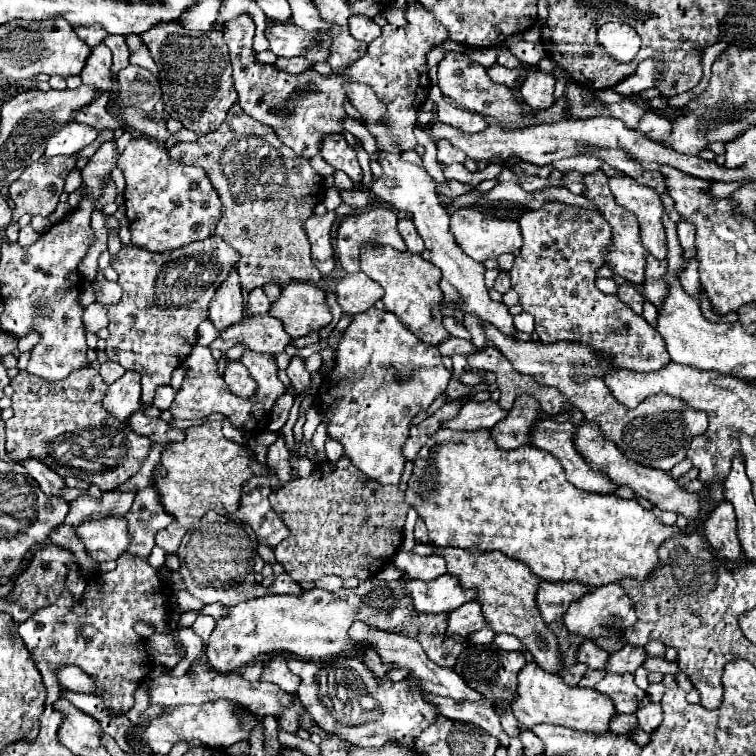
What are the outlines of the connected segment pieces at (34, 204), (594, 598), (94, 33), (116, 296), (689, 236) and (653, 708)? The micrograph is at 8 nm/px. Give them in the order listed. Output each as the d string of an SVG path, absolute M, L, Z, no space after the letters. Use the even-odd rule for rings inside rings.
M75 153L75 155L61 155L61 157L41 157L37 163L31 163L23 171L23 175L9 187L9 197L15 203L11 223L17 223L19 217L25 215L25 213L49 217L55 211L57 203L59 203L59 195L63 193L65 179L67 179L69 171L75 167L77 159L79 159L79 153Z
M609 583L609 585L593 589L591 593L581 597L579 601L575 601L567 609L563 621L571 633L579 633L579 635L595 639L595 637L615 637L615 635L623 637L625 629L631 627L637 621L637 617L635 617L633 603L631 603L629 595L625 593L625 589L619 583Z
M101 25L89 27L89 29L75 29L75 33L89 45L89 47L97 47L105 41L105 37L109 35L105 29L101 29Z
M103 281L97 289L95 289L95 301L101 305L109 305L109 303L117 303L121 299L121 287L115 281Z
M681 219L679 225L677 225L677 233L679 233L681 247L685 249L683 257L685 257L685 261L689 261L691 257L695 257L695 225Z
M649 703L647 707L637 709L635 715L637 715L637 719L639 719L639 727L641 727L647 735L651 735L651 733L661 725L661 721L663 721L663 709L661 709L659 703Z

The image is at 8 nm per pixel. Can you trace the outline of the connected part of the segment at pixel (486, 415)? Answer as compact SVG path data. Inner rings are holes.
M471 401L467 403L461 413L445 423L445 427L449 429L457 429L457 431L477 431L477 429L493 429L499 421L503 421L507 417L507 411L501 409L495 401L483 401L483 403L477 403L477 401Z

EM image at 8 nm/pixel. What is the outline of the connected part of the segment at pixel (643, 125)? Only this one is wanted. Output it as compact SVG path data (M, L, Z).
M645 113L643 119L639 121L637 125L637 131L641 135L645 135L647 139L653 139L653 141L659 141L661 137L669 135L669 121L661 115L655 115L655 113Z

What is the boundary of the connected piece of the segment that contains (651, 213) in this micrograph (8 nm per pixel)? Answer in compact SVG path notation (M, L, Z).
M627 175L611 177L609 189L621 207L625 207L637 215L645 249L655 259L665 259L667 241L665 241L665 227L663 227L663 219L661 219L663 217L661 197L653 189L639 185L635 179L631 179Z

